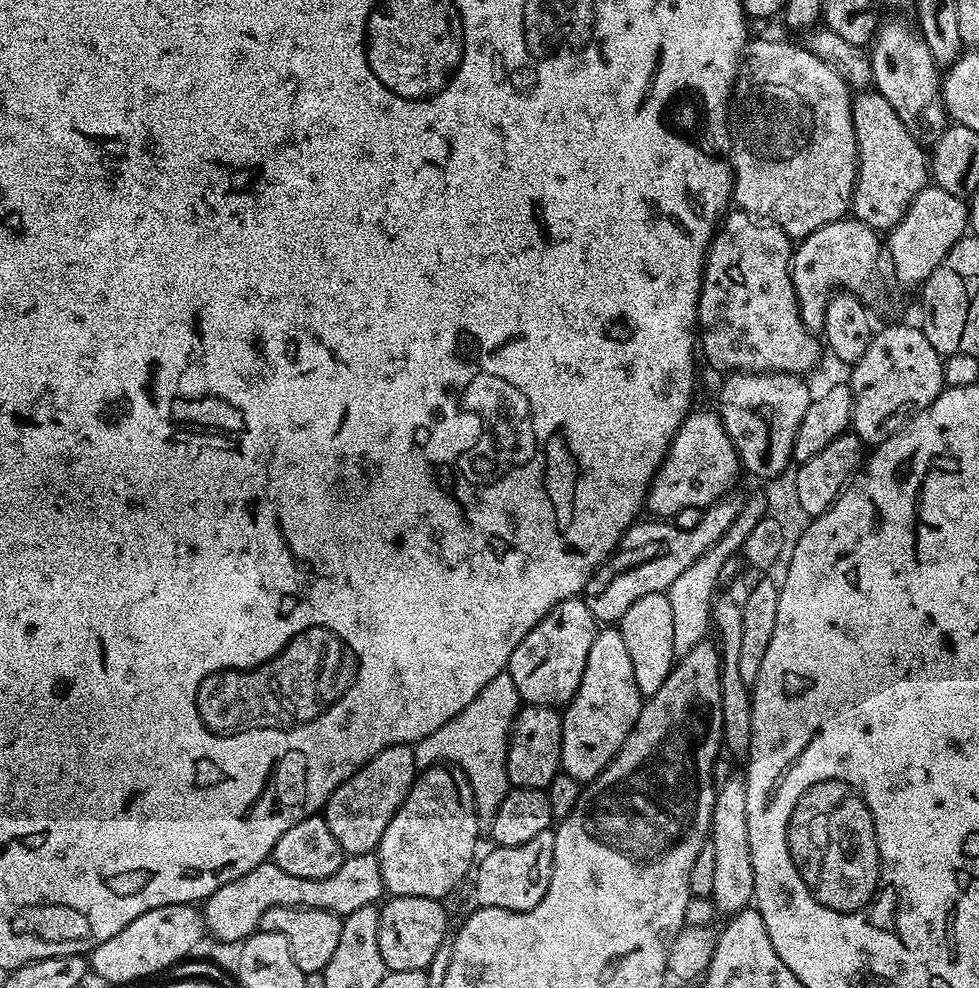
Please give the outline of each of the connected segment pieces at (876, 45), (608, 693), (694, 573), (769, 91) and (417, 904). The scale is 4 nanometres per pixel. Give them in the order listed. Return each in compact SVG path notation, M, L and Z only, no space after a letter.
M892 18L889 24L881 23L876 29L876 35L870 45L870 55L872 60L873 76L872 83L874 85L875 91L882 94L882 98L886 98L886 102L890 102L890 106L894 106L894 111L898 113L898 118L902 118L902 126L906 126L906 130L910 130L910 134L914 139L919 140L921 145L931 146L936 143L936 139L943 134L945 128L948 127L950 121L948 118L948 112L944 108L944 99L940 93L940 86L942 83L942 72L941 69L934 62L934 58L930 54L930 46L926 46L926 42L920 37L919 31L911 23L908 24L904 21L904 18Z
M604 626L590 646L586 670L574 698L563 709L561 769L570 778L591 782L618 754L622 742L630 734L642 707L638 682L634 682L634 665L626 650L626 641L619 627Z
M757 490L748 501L745 499L741 503L738 518L730 522L726 534L722 534L722 538L718 538L718 542L714 542L714 546L710 546L710 550L706 550L706 554L698 558L698 562L692 563L685 572L678 574L678 578L674 578L667 594L670 598L670 607L672 607L674 650L677 657L685 656L687 652L694 650L694 646L705 643L707 636L704 635L707 632L709 635L712 623L712 601L718 590L718 573L728 558L737 555L743 549L744 543L753 533L754 526L767 516L767 499L763 491Z
M784 40L747 41L738 64L736 87L732 89L730 101L730 163L732 165L732 199L735 207L748 212L769 224L776 224L787 236L803 238L814 234L822 226L835 220L843 220L852 207L852 194L856 185L856 167L860 164L860 146L856 143L854 122L852 121L852 98L849 84L815 56L807 46L799 48L796 44L787 44Z
M393 896L379 905L378 948L382 950L382 962L387 971L423 972L427 969L434 954L446 944L450 936L448 912L443 908L444 906L441 901L434 898L417 896Z

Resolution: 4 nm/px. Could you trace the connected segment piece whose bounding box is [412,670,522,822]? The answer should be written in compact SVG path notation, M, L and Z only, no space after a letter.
M507 670L500 672L498 678L490 678L482 690L478 690L478 698L462 710L462 714L454 714L446 726L438 726L434 734L426 734L412 748L417 769L432 768L436 764L453 764L461 768L472 787L476 815L481 821L490 822L502 806L506 794L510 791L506 774L506 754L508 739L514 718L522 707L518 694L518 686L514 686L514 678L510 678Z

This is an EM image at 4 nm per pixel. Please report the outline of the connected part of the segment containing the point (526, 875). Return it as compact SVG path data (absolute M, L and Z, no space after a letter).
M555 831L534 834L530 842L522 846L493 847L479 857L474 868L476 876L476 904L482 908L501 908L511 912L529 912L546 894L550 886L550 874L554 866Z

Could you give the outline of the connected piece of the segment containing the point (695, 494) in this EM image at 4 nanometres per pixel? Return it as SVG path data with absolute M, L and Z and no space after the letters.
M693 410L674 434L664 463L648 487L647 511L652 511L656 518L674 518L687 508L706 509L725 499L739 476L742 476L740 455L719 415L715 411Z

